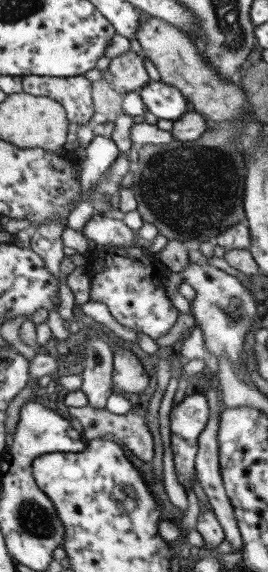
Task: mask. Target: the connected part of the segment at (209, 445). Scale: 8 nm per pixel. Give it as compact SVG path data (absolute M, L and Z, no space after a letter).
M209 386L206 388L203 394L206 398L209 408L209 417L204 429L197 438L197 453L195 454L195 459L193 462L193 470L195 471L195 476L205 494L205 498L208 506L213 510L217 521L220 523L221 529L223 530L223 536L225 540L231 546L231 552L237 552L241 550L241 536L239 535L239 530L237 527L237 522L233 513L233 508L229 503L228 497L226 496L223 482L220 476L219 466L218 466L218 451L217 451L217 433L218 433L218 419L220 411L223 409L221 405L221 400L219 399L219 391L217 386Z

